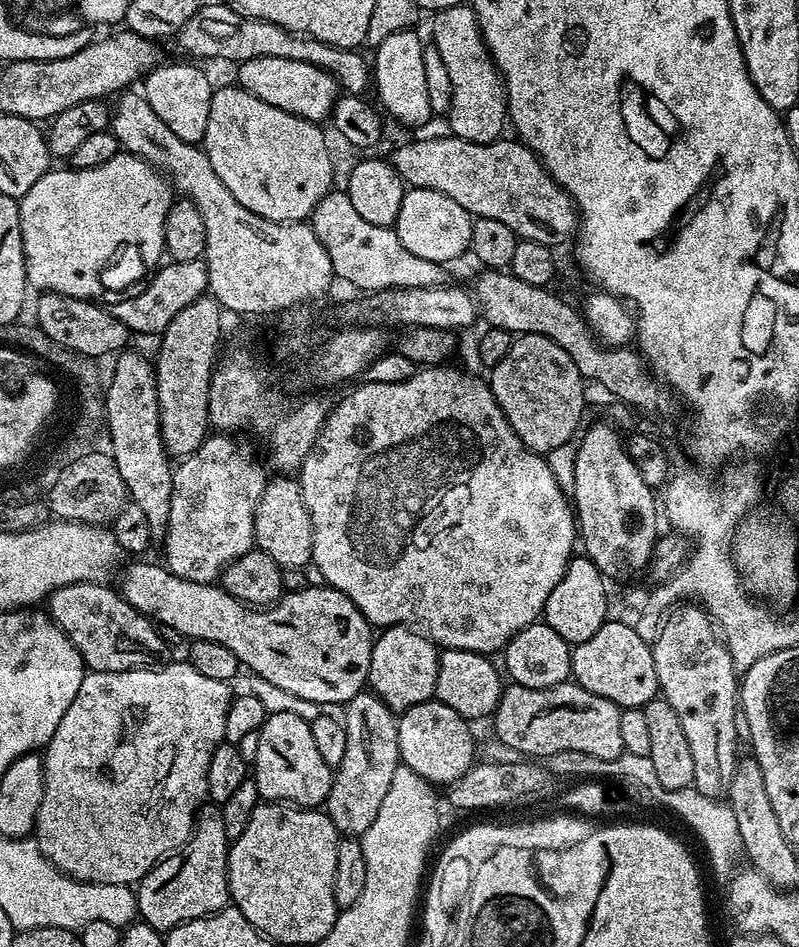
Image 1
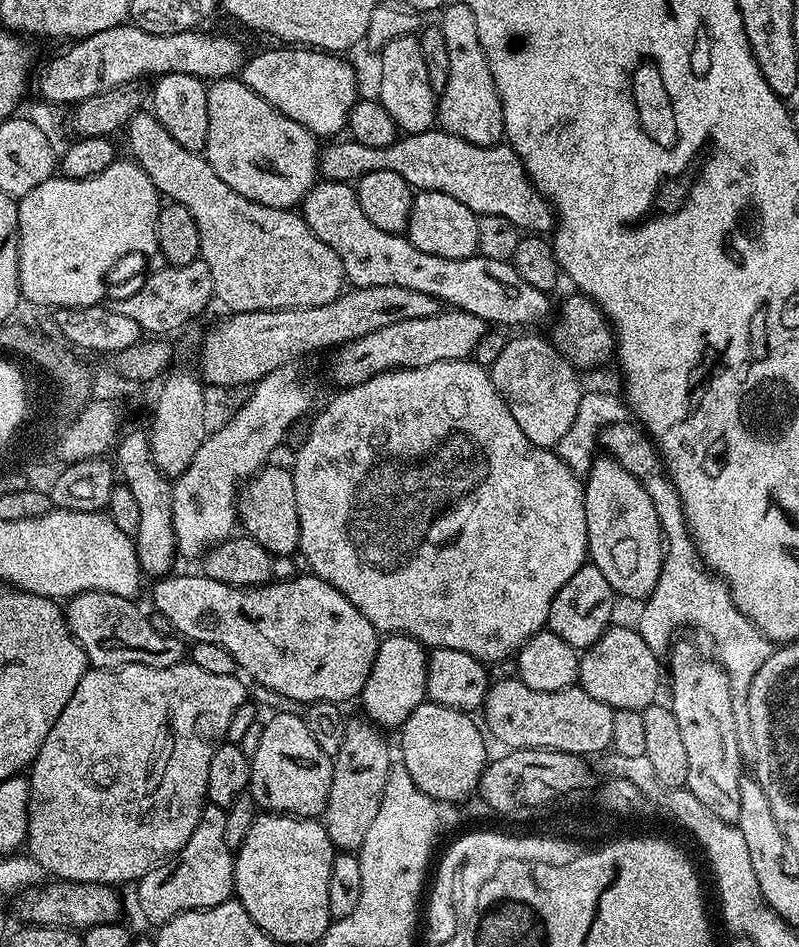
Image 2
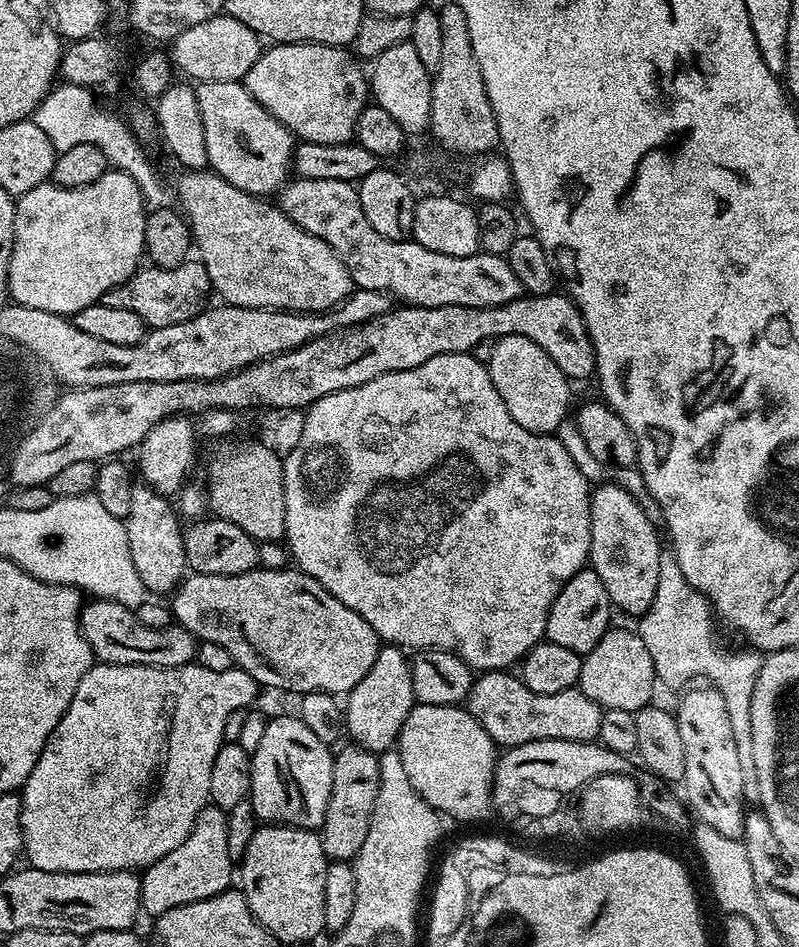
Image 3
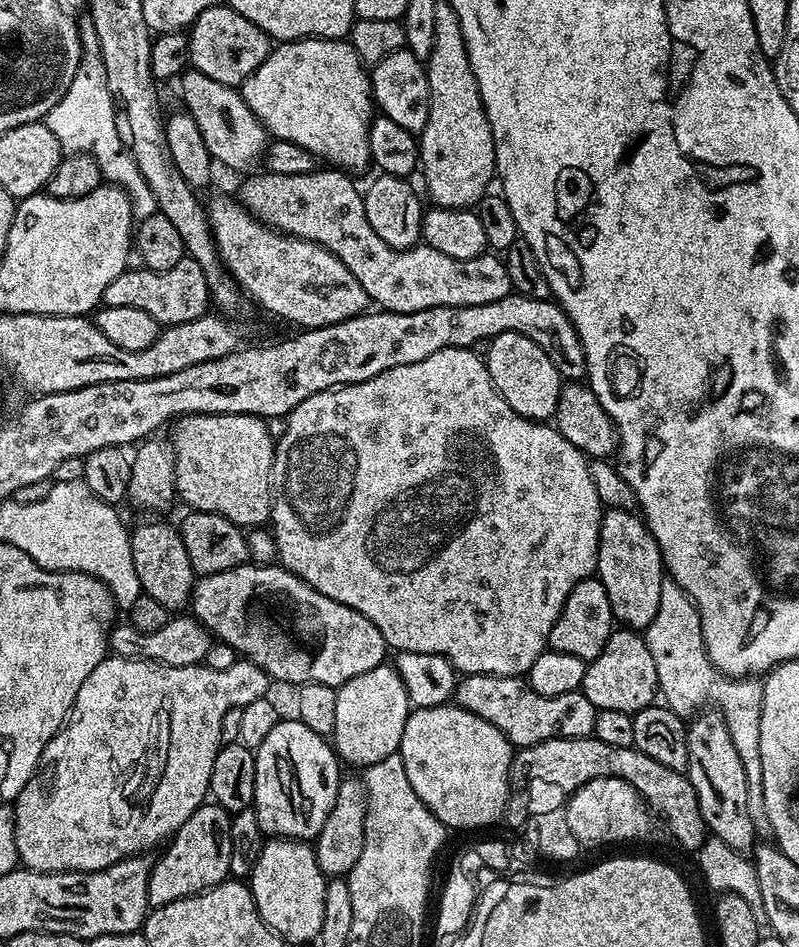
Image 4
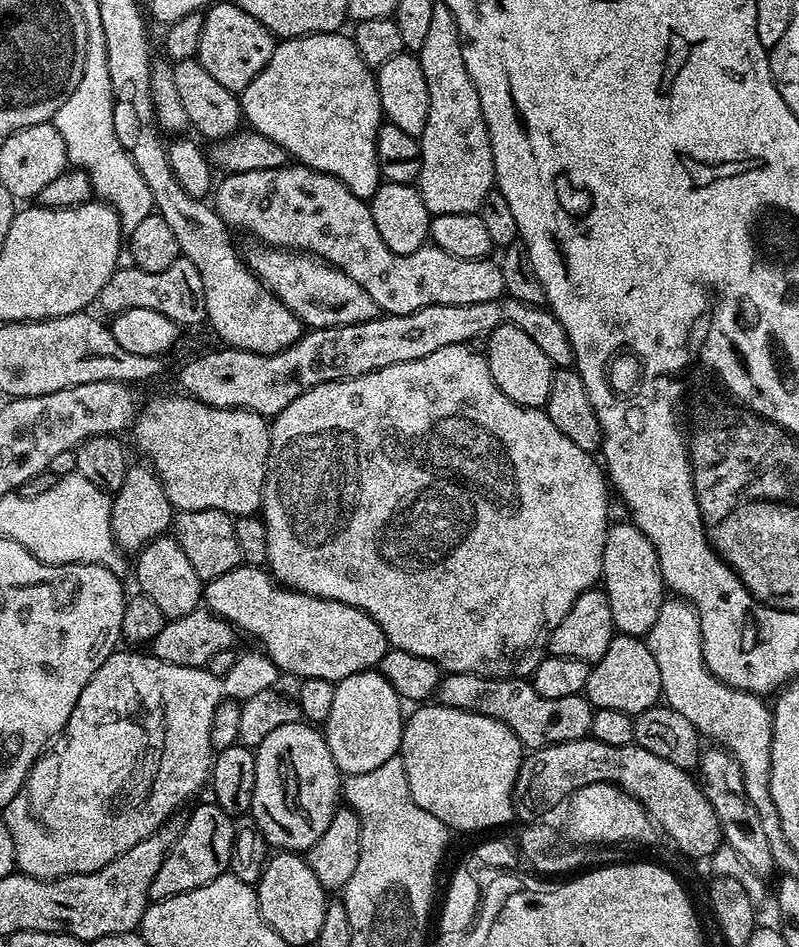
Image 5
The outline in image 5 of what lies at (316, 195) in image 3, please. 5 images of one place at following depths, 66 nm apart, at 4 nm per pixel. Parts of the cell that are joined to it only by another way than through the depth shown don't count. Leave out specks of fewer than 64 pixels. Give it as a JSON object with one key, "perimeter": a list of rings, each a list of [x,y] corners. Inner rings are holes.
{"perimeter":[[[289,162],[283,168],[234,172],[225,175],[223,179],[214,188],[214,207],[229,229],[241,228],[259,243],[306,252],[342,270],[347,276],[354,278],[354,282],[358,282],[358,286],[362,286],[362,290],[366,290],[370,298],[374,298],[381,313],[401,316],[417,312],[426,306],[490,302],[505,295],[502,270],[495,259],[454,258],[454,254],[446,254],[446,250],[435,246],[419,248],[414,254],[394,254],[394,250],[390,250],[390,246],[382,242],[378,226],[374,226],[369,201],[359,200],[341,180],[330,174]]]}

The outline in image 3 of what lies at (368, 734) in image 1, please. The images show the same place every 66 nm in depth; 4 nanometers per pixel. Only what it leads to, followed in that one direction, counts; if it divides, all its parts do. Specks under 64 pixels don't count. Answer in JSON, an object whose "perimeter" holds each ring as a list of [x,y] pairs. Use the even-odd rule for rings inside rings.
{"perimeter":[[[351,746],[335,753],[332,762],[332,793],[326,806],[326,818],[323,828],[319,829],[320,841],[326,850],[329,861],[355,861],[362,850],[362,842],[366,842],[366,834],[370,834],[370,818],[374,814],[374,802],[378,802],[378,786],[380,785],[380,762],[375,752],[367,752],[365,748]]]}

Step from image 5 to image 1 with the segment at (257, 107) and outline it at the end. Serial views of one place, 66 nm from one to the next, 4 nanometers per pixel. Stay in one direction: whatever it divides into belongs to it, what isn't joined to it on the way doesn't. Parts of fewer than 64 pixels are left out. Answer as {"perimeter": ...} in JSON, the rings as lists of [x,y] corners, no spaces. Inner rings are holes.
{"perimeter":[[[250,58],[239,68],[239,87],[262,98],[262,102],[270,102],[270,106],[278,106],[278,110],[286,110],[307,120],[324,122],[331,117],[338,82],[326,70],[312,66],[310,62],[296,62],[294,58]]]}

